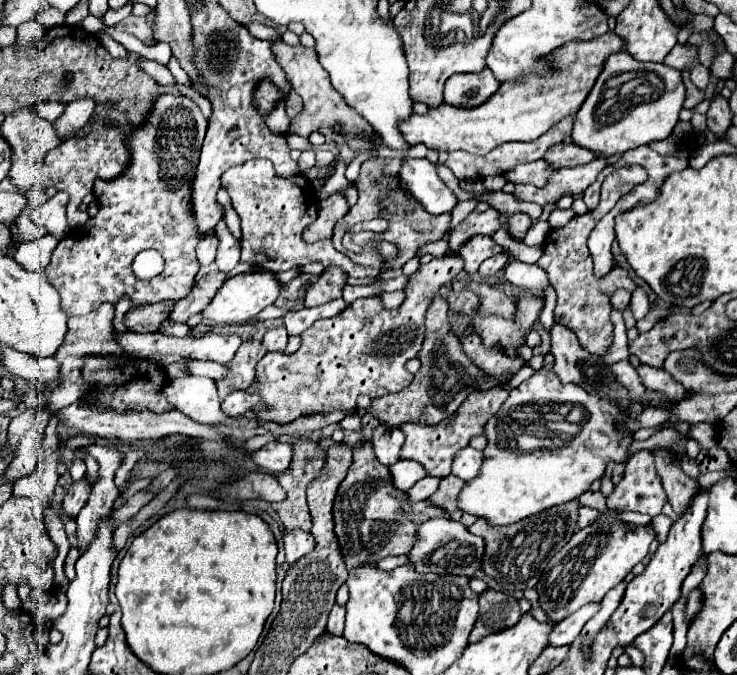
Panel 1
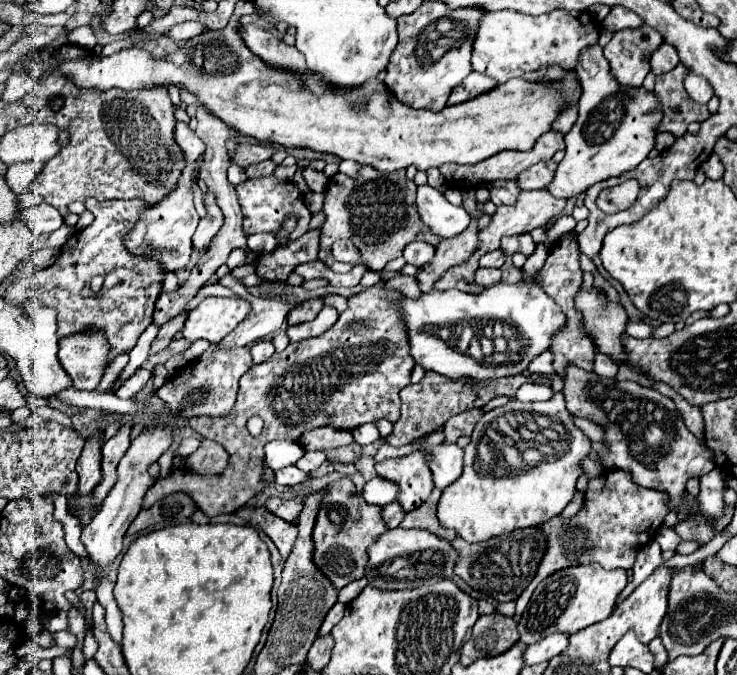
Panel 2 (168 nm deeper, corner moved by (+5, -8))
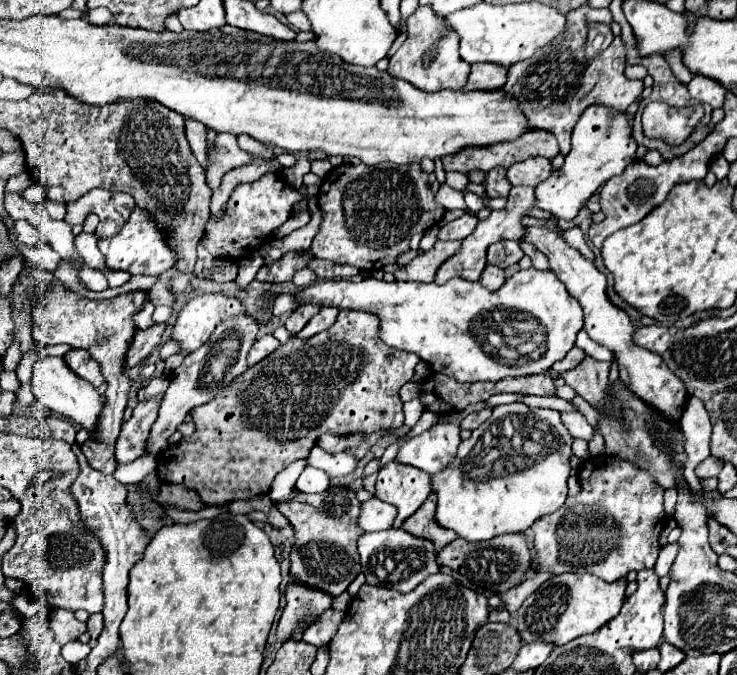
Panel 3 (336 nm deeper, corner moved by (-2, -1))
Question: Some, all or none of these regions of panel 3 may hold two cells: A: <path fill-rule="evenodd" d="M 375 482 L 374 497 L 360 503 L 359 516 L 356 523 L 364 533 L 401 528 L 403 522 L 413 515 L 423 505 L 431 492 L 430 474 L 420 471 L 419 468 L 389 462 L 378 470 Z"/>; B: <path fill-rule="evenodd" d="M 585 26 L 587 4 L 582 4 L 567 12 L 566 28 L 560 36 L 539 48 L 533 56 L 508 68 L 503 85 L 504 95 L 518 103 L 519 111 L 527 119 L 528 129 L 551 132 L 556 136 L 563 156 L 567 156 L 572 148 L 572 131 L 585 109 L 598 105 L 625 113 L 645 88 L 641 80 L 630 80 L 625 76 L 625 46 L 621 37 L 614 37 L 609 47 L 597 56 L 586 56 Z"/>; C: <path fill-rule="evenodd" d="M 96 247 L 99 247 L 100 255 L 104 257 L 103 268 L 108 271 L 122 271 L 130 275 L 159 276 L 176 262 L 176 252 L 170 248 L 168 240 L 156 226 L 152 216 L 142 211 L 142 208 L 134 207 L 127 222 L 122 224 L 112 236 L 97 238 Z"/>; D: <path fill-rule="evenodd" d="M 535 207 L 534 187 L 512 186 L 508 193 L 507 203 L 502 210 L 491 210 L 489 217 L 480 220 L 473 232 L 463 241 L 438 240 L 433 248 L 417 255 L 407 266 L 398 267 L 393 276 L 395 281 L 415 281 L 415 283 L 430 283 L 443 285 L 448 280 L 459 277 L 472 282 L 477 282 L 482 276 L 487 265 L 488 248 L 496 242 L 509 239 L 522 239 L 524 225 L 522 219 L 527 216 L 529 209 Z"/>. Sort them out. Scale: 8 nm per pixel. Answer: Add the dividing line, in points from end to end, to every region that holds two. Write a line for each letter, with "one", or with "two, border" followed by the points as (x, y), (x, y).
A: two, border (373, 497), (388, 502), (395, 509), (395, 517), (391, 522), (392, 526)
B: one
C: one
D: two, border (461, 241), (452, 254), (438, 266), (434, 273), (434, 280)

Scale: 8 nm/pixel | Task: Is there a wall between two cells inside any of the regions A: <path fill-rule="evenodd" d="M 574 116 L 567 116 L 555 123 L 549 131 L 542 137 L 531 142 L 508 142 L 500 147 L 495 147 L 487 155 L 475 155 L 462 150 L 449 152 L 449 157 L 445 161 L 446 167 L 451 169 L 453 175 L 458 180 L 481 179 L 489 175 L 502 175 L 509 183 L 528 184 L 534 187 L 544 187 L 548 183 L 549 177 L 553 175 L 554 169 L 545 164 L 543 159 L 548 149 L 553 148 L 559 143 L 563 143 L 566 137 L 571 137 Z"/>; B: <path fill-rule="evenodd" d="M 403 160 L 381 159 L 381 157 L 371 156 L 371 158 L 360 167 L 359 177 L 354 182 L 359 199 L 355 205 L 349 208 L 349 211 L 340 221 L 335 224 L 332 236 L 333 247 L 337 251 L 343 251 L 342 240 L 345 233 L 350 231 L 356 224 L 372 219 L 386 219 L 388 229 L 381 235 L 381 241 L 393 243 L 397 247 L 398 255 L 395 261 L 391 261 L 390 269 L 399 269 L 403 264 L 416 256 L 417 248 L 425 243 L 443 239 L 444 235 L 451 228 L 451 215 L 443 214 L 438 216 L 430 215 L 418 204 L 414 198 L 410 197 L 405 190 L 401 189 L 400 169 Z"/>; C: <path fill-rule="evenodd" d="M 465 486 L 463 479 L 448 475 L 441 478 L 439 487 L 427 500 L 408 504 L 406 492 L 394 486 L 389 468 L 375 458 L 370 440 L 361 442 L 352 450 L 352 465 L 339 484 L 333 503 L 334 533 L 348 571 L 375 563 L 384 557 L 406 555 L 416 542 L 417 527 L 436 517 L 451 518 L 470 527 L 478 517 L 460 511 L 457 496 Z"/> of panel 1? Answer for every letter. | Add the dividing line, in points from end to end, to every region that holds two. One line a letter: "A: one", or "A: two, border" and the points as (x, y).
A: two, border (542, 159), (538, 158), (530, 162), (517, 164), (503, 174)
B: one
C: two, border (425, 500), (434, 506), (440, 507), (449, 517)

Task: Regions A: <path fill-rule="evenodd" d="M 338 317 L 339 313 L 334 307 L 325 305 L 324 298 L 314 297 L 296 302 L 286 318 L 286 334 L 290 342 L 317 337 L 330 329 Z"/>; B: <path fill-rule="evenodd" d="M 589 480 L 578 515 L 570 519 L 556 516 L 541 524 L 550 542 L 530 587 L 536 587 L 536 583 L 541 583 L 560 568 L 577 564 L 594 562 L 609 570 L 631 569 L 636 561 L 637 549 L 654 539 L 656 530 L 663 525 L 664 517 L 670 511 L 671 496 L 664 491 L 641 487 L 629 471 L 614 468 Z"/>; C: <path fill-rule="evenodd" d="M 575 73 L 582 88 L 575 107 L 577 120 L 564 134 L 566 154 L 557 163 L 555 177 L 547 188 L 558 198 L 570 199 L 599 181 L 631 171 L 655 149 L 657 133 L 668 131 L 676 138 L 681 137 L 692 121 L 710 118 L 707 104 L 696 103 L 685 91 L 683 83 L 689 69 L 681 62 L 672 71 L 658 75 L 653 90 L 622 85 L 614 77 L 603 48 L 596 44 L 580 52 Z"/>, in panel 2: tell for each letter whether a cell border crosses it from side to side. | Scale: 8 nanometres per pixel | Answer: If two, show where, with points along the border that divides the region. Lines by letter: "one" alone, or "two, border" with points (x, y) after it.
A: two, border (325, 305), (312, 320), (287, 326)
B: one
C: two, border (653, 89), (658, 97), (662, 114), (657, 127), (659, 131)

